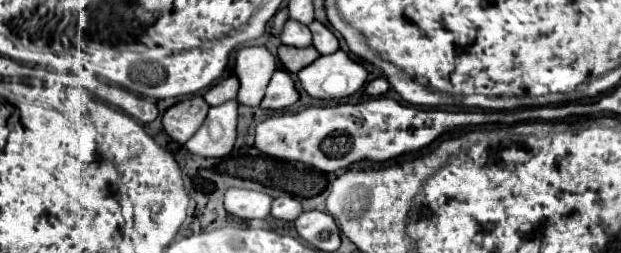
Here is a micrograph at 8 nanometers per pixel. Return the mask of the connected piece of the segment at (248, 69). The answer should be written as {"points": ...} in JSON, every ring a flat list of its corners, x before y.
{"points":[[243,47,235,53,235,77,239,79,237,103,257,107,275,71,275,59,265,47]]}

